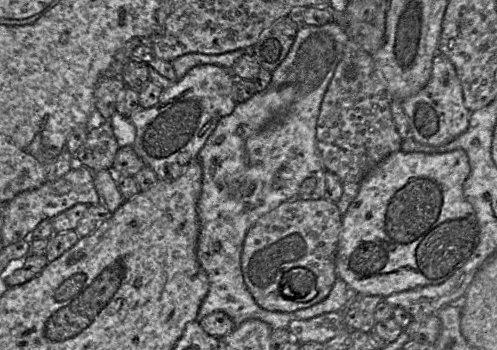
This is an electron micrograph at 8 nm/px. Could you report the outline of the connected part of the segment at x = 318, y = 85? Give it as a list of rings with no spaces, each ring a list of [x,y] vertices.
[[[331,22],[322,26],[301,25],[298,29],[294,43],[291,46],[291,49],[289,50],[287,56],[284,58],[281,64],[273,72],[271,72],[272,79],[269,85],[267,86],[267,88],[263,91],[256,92],[247,101],[237,103],[231,114],[224,116],[219,120],[219,122],[217,123],[217,126],[215,127],[211,135],[206,140],[204,146],[200,150],[197,159],[199,160],[202,166],[203,175],[202,175],[201,194],[197,203],[198,219],[199,219],[197,258],[202,268],[205,270],[207,274],[208,281],[209,281],[209,290],[206,297],[204,298],[204,300],[202,301],[200,305],[200,308],[196,316],[196,321],[200,322],[205,316],[215,311],[222,311],[231,318],[235,326],[238,326],[244,321],[249,320],[249,319],[258,319],[267,323],[273,330],[276,330],[276,329],[288,328],[288,324],[292,320],[292,318],[304,320],[304,319],[313,318],[315,316],[321,315],[324,313],[341,312],[343,310],[344,303],[345,303],[346,290],[349,287],[340,278],[336,279],[330,293],[324,300],[322,300],[321,302],[309,308],[303,308],[303,309],[297,310],[293,314],[289,314],[286,312],[268,311],[261,308],[254,300],[253,296],[251,295],[250,291],[248,290],[244,282],[243,274],[241,270],[241,251],[242,251],[245,235],[248,232],[248,230],[254,225],[254,223],[263,214],[276,208],[282,202],[285,202],[291,199],[298,199],[301,184],[305,179],[310,178],[310,177],[315,177],[317,179],[316,188],[313,191],[313,193],[310,194],[309,196],[310,199],[318,200],[318,199],[323,198],[324,192],[325,192],[325,182],[324,182],[324,175],[323,175],[325,171],[325,167],[317,148],[317,140],[316,140],[317,119],[320,112],[320,106],[321,106],[324,94],[334,75],[335,69],[343,56],[344,48],[348,40],[349,40],[349,36],[346,32],[346,28],[341,23]]]

